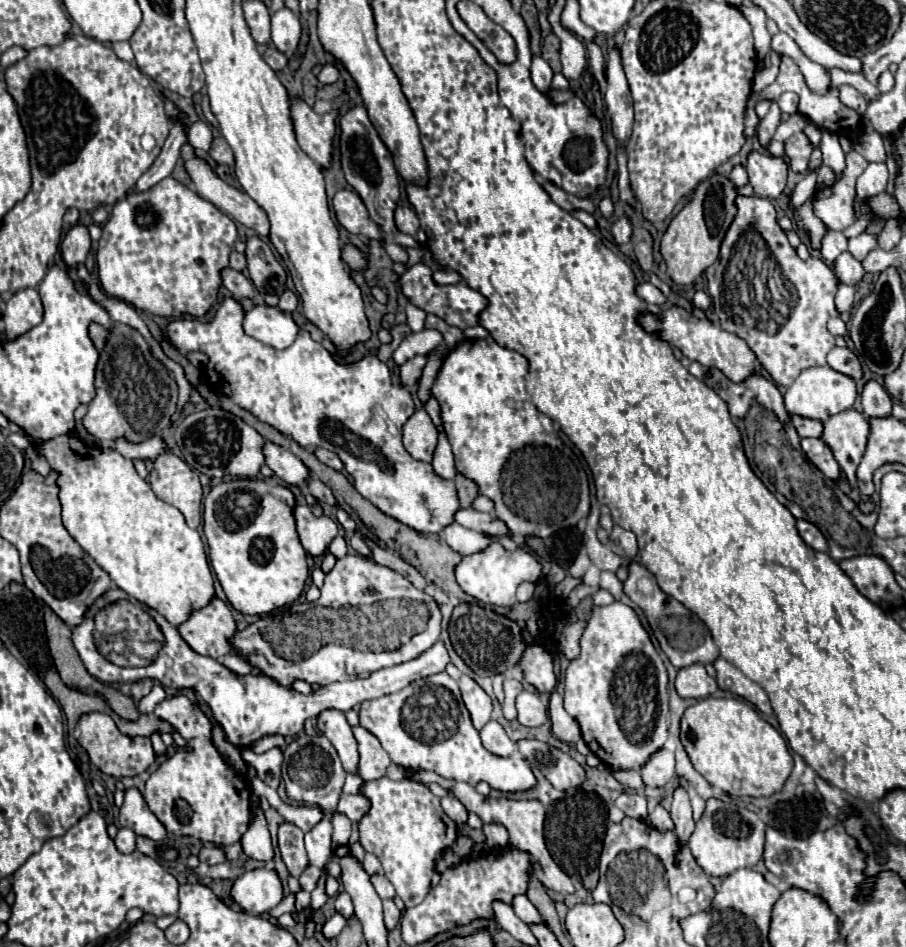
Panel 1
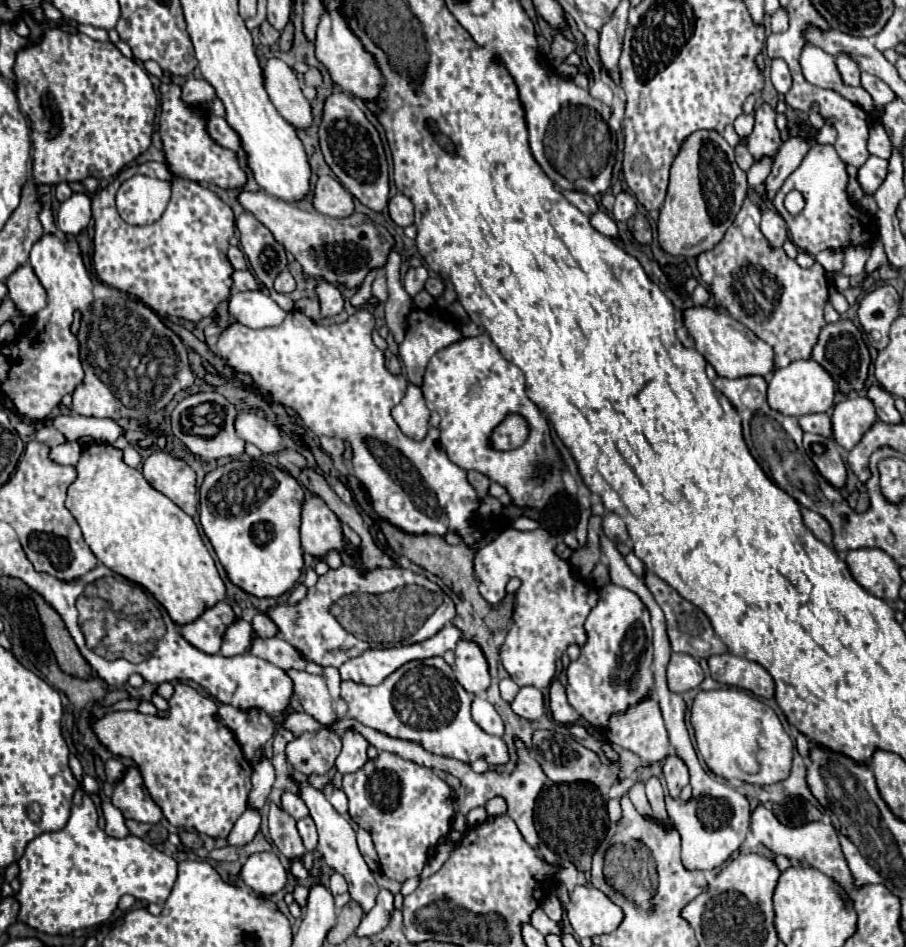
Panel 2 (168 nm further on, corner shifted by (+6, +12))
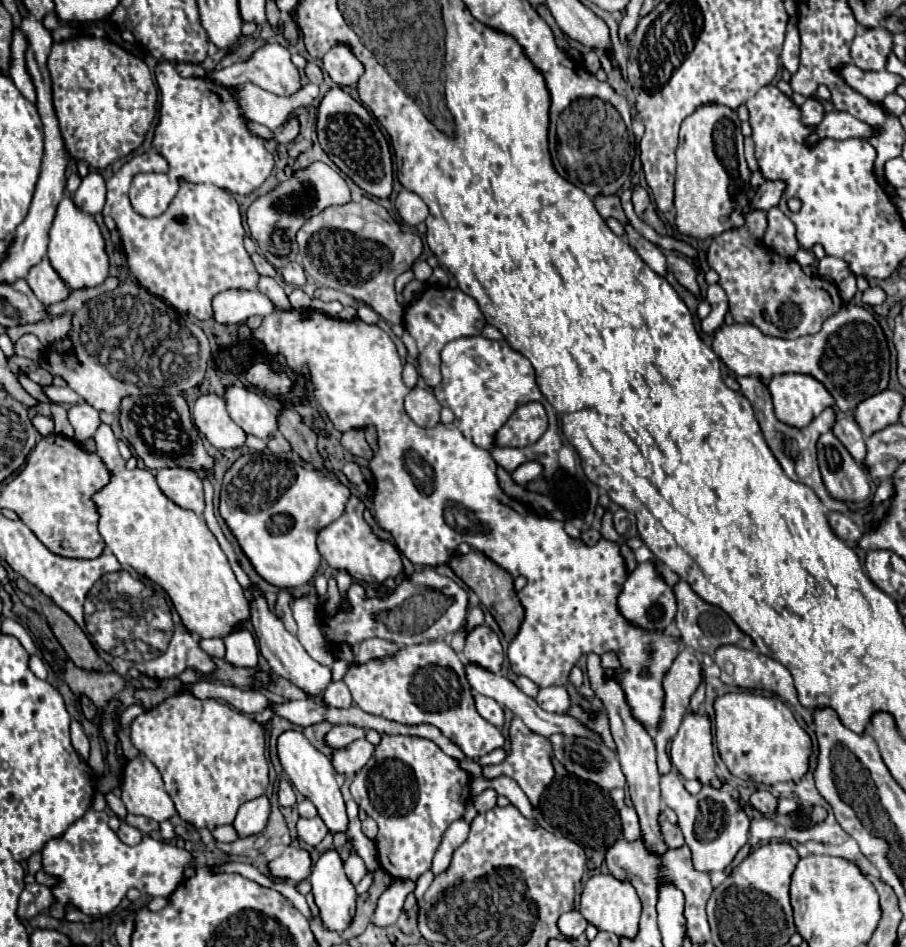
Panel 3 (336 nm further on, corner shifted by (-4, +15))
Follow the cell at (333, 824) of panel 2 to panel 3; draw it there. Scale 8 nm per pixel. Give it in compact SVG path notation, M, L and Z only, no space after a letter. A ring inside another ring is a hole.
M290 729L290 731L284 731L278 735L278 757L280 757L280 765L284 769L284 773L288 775L288 779L292 781L292 785L306 797L310 799L316 809L318 809L318 815L322 817L322 821L326 823L326 827L332 831L332 833L338 833L338 831L348 831L348 817L346 817L346 807L344 807L344 799L342 799L342 793L340 793L340 787L336 785L336 779L334 779L334 767L330 763L330 759L320 753L300 731L296 729Z

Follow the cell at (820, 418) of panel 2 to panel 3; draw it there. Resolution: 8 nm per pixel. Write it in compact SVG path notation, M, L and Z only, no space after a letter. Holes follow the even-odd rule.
M838 419L832 433L842 441L842 445L852 453L852 457L862 465L864 457L866 457L866 443L862 437L860 427L856 425L856 421L848 421L848 419Z

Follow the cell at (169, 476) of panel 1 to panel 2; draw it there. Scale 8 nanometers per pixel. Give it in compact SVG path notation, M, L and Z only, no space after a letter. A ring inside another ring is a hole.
M154 450L144 460L144 478L186 514L194 516L198 512L196 472L184 460L162 450Z

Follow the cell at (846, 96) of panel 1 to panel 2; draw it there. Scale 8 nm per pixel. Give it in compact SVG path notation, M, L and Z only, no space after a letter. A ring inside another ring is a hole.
M838 56L836 68L846 86L860 86L860 68L854 64L854 60L850 60L850 56Z

